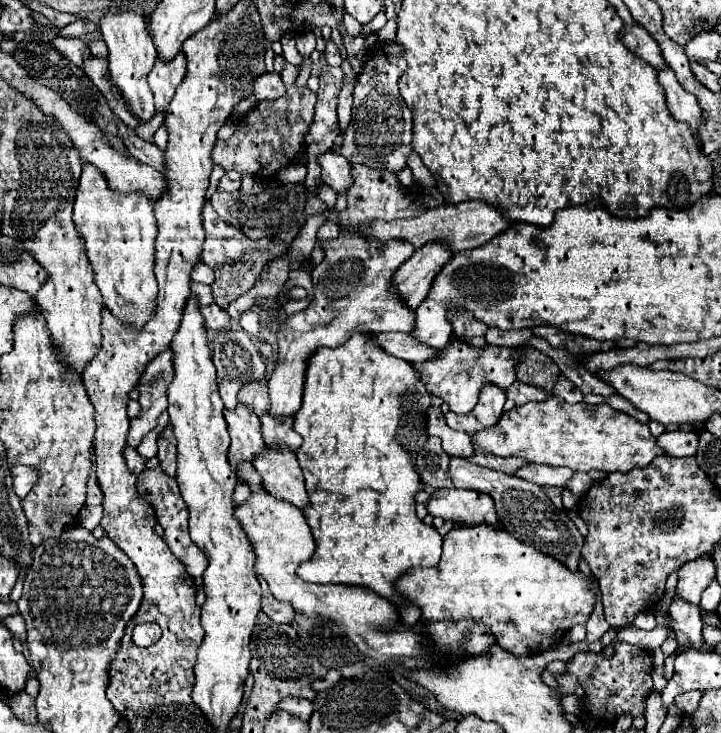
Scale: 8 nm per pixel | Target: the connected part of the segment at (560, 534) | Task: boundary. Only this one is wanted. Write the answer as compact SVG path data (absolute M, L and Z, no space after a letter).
M451 458L449 474L457 488L467 488L467 490L473 488L473 490L489 494L495 500L495 510L497 510L499 522L503 524L503 528L509 534L513 534L517 540L533 546L535 550L539 550L543 554L551 554L569 570L579 572L583 536L579 534L577 526L567 518L567 512L557 510L553 506L553 502L549 502L549 496L545 494L545 490L539 484L515 478L505 472L481 468L481 466L471 464L469 460L461 460L461 458Z

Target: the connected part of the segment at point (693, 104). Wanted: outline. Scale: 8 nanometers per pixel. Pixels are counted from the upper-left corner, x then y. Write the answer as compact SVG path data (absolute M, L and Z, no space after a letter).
M661 70L659 74L659 82L665 86L665 96L667 96L667 106L673 114L673 118L677 122L687 122L693 130L693 136L697 140L697 144L701 146L699 142L699 124L701 124L701 108L699 108L699 102L697 98L693 98L693 94L685 92L683 86L677 82L673 70Z

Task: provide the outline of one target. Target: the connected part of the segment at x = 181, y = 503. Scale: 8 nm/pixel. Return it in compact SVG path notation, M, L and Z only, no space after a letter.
M157 466L157 468L153 468L153 470L143 470L143 472L137 476L137 484L139 484L139 494L143 494L143 498L153 504L153 508L155 508L155 512L157 512L157 520L159 520L159 524L165 528L165 542L169 544L171 552L185 564L185 568L189 570L189 574L191 574L193 578L203 576L203 572L205 572L205 568L207 568L207 556L205 556L205 552L201 552L199 546L195 546L193 540L189 538L189 528L187 528L189 508L187 508L185 500L181 498L177 478L165 474L165 470L163 470L161 466Z

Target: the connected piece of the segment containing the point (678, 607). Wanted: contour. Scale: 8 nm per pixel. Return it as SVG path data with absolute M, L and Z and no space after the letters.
M675 596L671 610L669 610L669 616L671 616L671 628L677 634L679 646L701 650L705 640L703 640L703 634L701 634L703 620L701 620L699 608L693 606L693 604L687 604L685 600Z

